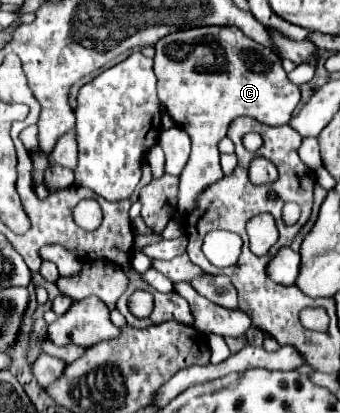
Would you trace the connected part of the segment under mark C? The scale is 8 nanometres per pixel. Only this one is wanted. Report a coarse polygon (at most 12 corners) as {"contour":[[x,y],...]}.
{"contour":[[236,27],[156,47],[158,97],[192,139],[184,215],[246,115],[286,125],[300,89]]}

